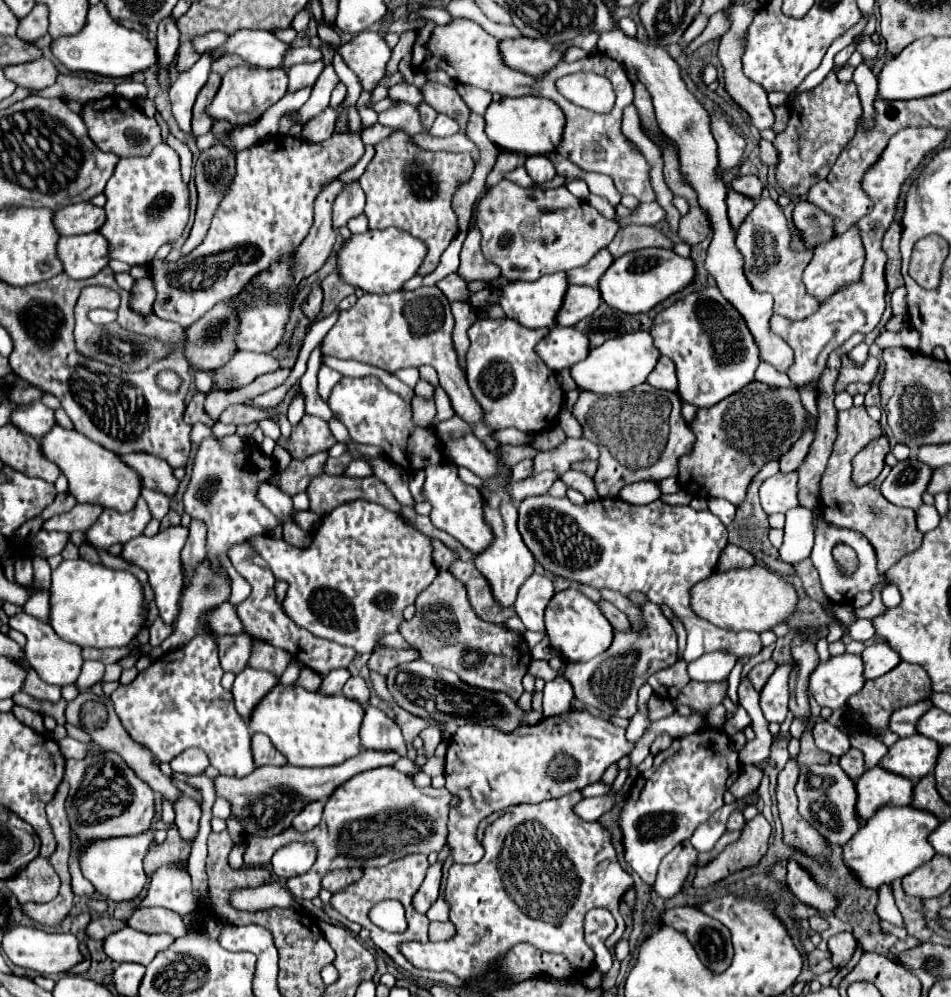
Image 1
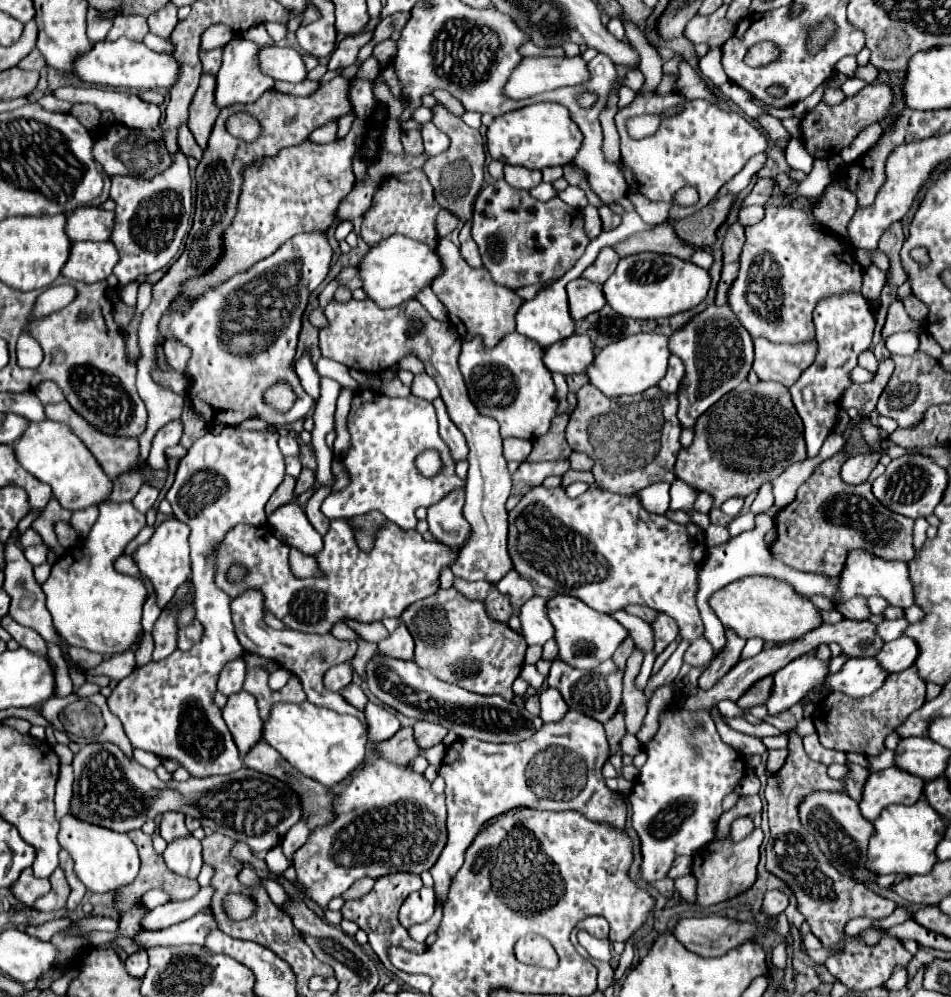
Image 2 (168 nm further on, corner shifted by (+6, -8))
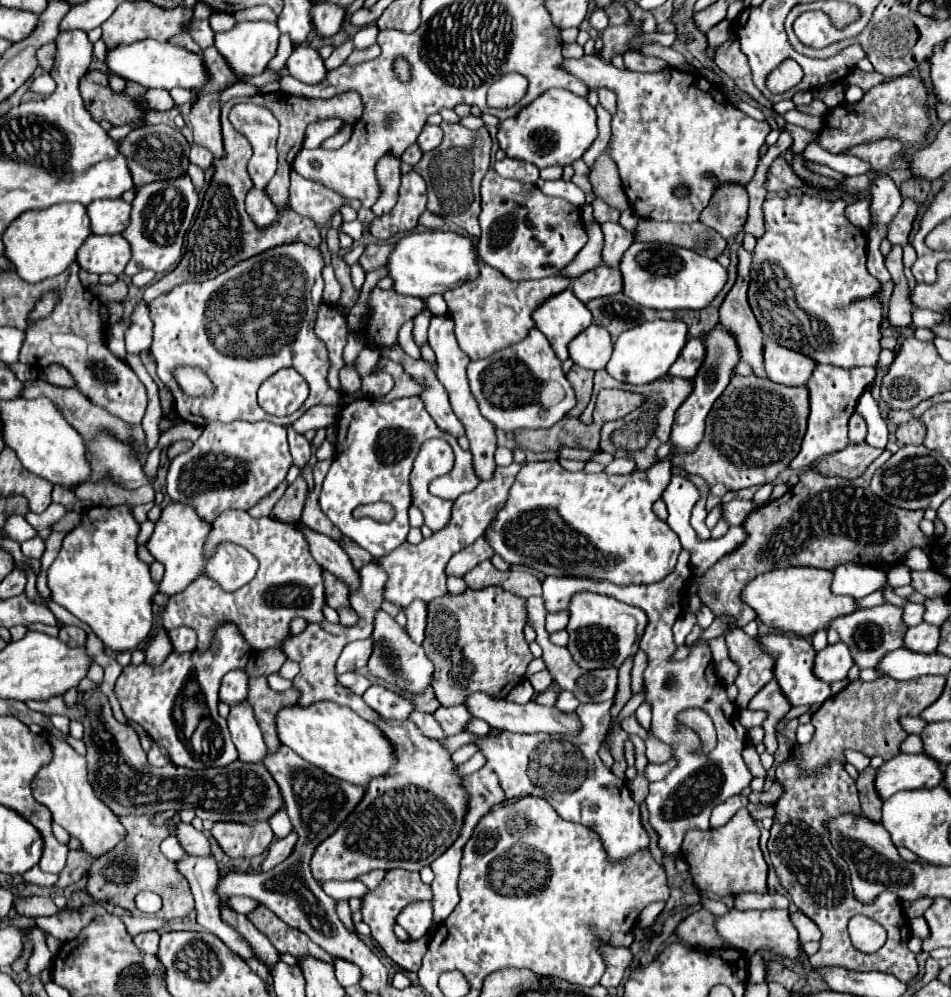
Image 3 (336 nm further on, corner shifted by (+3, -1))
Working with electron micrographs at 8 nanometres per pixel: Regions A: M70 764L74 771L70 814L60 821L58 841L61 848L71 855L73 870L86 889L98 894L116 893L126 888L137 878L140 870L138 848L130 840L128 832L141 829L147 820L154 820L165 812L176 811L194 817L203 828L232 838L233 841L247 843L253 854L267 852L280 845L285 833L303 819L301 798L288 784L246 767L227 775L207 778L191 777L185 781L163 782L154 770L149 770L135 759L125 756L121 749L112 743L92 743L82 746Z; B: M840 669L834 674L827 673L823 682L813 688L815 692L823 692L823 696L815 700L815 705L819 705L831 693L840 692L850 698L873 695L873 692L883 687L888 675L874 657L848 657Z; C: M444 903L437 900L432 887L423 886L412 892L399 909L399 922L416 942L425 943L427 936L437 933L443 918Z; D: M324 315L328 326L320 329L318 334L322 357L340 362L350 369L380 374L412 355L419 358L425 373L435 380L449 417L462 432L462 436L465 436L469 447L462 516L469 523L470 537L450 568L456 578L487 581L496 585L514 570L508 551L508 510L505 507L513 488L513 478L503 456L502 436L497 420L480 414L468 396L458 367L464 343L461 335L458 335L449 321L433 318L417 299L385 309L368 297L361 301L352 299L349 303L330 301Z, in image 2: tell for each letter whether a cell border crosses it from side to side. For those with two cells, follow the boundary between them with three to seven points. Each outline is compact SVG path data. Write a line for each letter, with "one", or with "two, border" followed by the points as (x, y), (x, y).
A: two, border (70, 814), (87, 823), (93, 823), (127, 834)
B: one
C: two, border (438, 901), (427, 920), (414, 924), (408, 929)
D: one

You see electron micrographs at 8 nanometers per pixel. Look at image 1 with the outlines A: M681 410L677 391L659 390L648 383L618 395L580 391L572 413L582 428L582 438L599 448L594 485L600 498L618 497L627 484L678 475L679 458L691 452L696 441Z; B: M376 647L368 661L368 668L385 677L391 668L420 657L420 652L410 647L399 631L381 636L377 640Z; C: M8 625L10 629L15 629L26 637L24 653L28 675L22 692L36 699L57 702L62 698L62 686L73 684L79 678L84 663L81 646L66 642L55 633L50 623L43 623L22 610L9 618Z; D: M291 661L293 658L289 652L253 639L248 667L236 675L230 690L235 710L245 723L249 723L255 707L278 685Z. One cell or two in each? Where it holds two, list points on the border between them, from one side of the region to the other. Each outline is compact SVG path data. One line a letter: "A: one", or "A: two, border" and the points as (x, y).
A: one
B: two, border (409, 647), (380, 646), (377, 648)
C: two, border (28, 666), (34, 670), (40, 679), (48, 683), (58, 684), (61, 687)
D: two, border (248, 667), (269, 671), (278, 680)

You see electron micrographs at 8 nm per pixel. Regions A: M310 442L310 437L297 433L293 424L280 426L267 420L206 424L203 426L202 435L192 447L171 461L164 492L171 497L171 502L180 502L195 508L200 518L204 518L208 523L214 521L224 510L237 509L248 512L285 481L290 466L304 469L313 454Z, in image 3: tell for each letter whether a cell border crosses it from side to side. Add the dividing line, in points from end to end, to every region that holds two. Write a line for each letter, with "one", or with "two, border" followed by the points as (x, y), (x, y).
A: two, border (285, 426), (288, 449), (293, 465)

